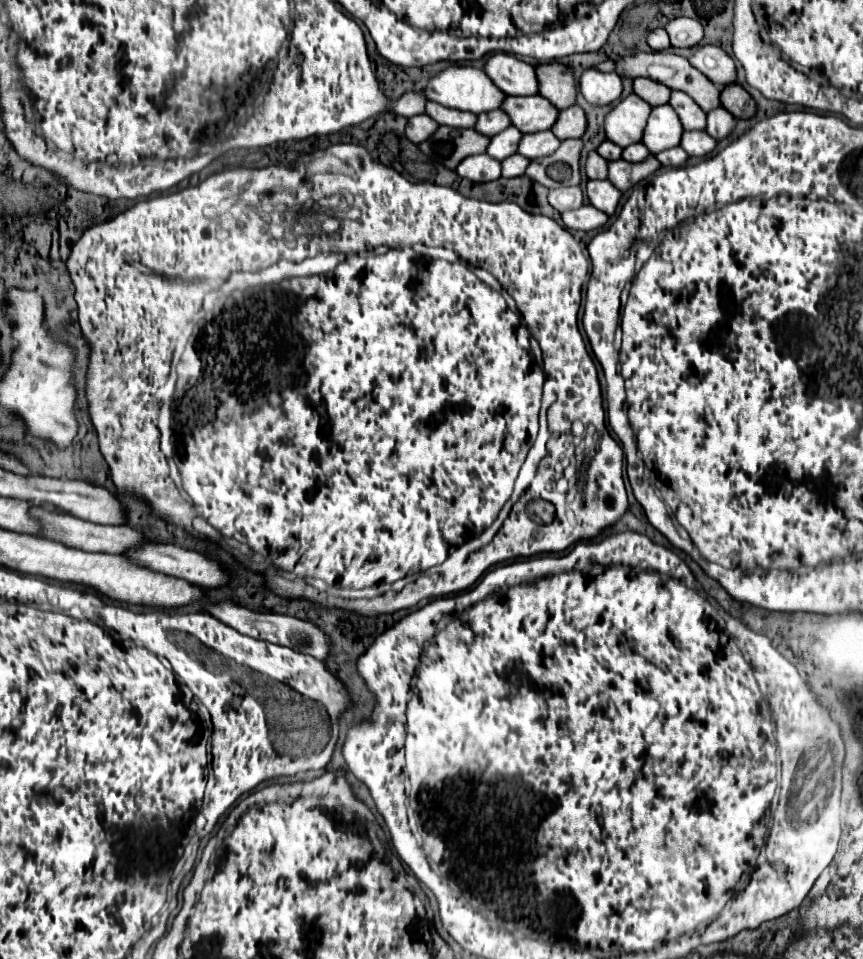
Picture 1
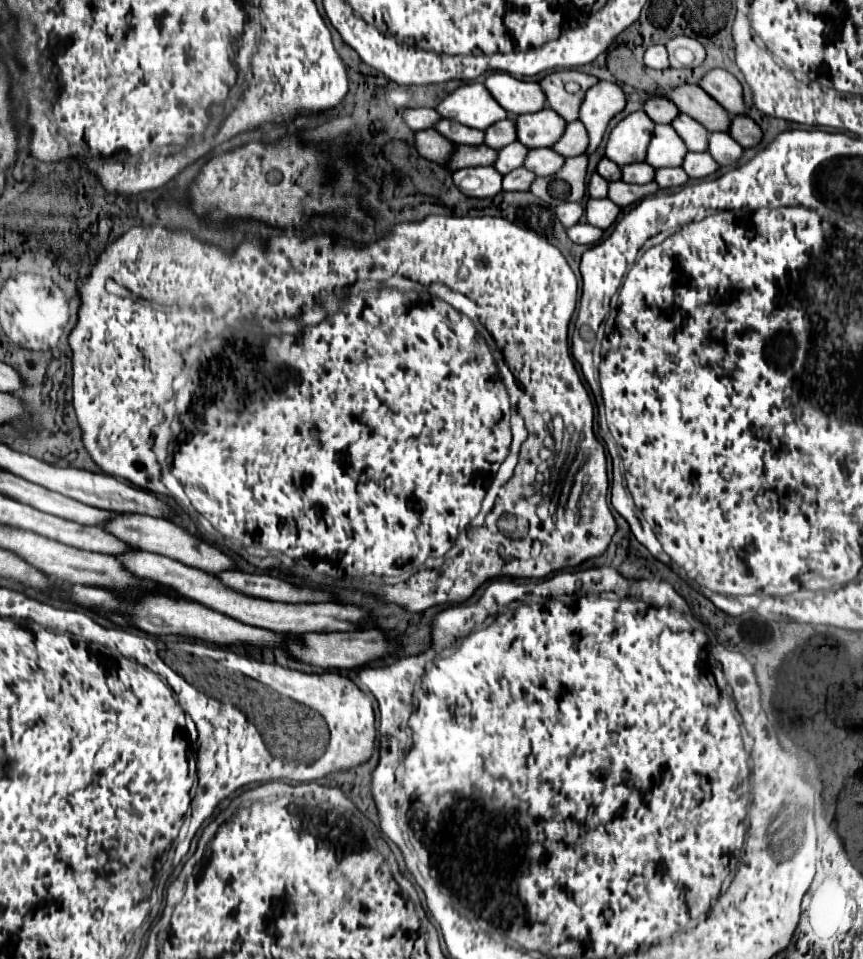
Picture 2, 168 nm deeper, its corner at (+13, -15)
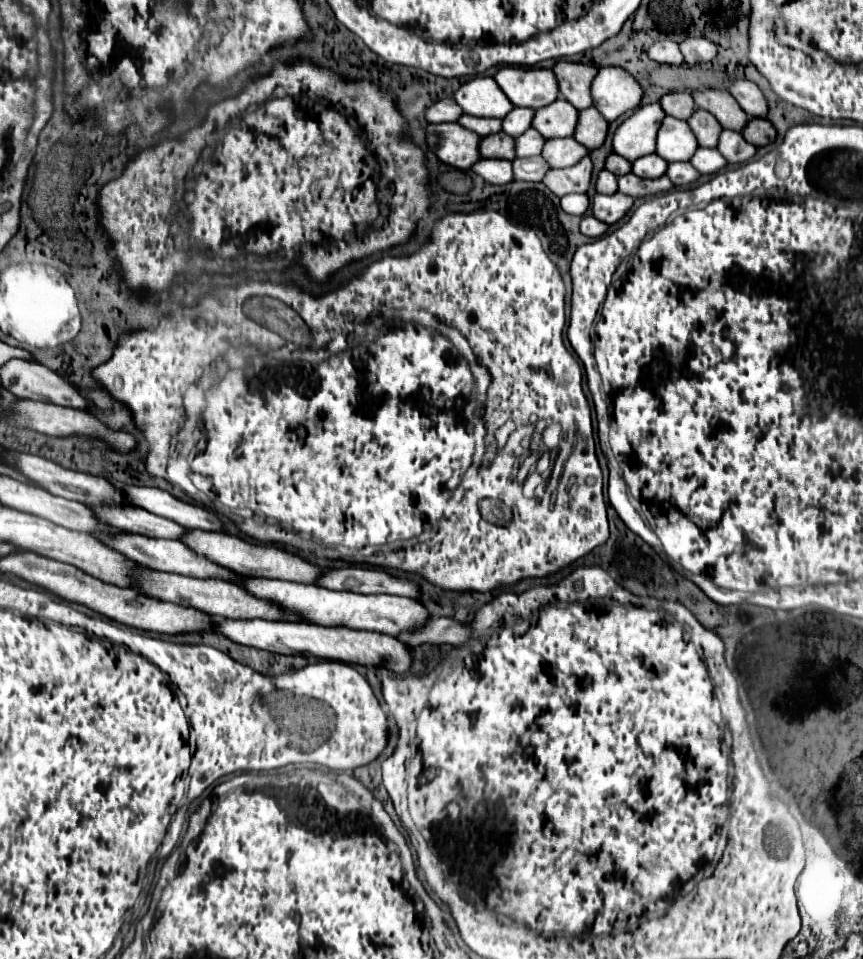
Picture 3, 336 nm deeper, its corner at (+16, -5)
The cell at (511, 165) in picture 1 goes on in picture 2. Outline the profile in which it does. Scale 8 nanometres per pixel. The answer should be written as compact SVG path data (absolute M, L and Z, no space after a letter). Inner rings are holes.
M519 167L519 169L515 169L503 177L503 191L529 191L535 177L537 175L533 171Z

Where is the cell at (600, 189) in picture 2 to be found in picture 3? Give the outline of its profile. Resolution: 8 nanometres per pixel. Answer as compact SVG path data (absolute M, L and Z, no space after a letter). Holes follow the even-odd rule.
M602 169L598 173L598 179L596 179L596 191L598 193L604 193L604 195L612 195L618 191L618 183L616 183L616 175L612 175L610 171Z

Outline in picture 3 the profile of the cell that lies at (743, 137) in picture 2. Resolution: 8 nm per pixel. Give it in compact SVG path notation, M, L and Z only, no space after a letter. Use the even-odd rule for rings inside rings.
M752 117L746 127L742 129L742 137L756 145L756 147L762 147L762 145L768 145L774 141L776 137L776 129L772 127L772 123L768 119L760 119L760 117Z

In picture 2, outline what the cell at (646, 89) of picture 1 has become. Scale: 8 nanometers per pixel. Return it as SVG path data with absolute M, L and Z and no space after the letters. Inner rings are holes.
M653 97L645 103L645 113L655 121L655 123L671 123L677 115L679 109L673 101L665 99L665 97Z

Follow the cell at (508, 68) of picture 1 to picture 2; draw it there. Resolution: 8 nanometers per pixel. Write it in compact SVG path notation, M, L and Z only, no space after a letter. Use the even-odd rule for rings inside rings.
M493 73L487 77L485 87L495 101L513 115L537 113L547 105L547 97L535 81L519 81L507 73Z

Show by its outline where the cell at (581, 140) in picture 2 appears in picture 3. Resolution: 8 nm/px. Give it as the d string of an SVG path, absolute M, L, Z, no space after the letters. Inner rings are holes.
M590 107L590 109L584 109L578 113L578 123L576 123L572 137L580 145L584 145L588 149L596 149L604 143L606 131L608 131L608 123L594 107Z

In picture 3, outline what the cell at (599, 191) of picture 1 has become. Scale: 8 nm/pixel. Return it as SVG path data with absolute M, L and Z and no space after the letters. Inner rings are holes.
M614 193L614 195L594 195L594 203L592 203L592 213L596 219L612 225L616 221L620 221L626 211L632 207L634 199L622 193Z

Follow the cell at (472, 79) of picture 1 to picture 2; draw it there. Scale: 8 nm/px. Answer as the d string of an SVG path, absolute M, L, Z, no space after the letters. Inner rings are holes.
M481 83L459 87L437 107L437 111L445 119L453 119L475 129L487 129L507 117L507 111L491 99L491 93Z

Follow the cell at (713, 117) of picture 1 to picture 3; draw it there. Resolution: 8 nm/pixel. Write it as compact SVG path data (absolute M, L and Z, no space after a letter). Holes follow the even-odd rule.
M724 129L720 133L716 149L724 155L724 159L728 163L744 163L744 161L752 159L756 153L756 147L746 143L738 131L728 131L728 129Z

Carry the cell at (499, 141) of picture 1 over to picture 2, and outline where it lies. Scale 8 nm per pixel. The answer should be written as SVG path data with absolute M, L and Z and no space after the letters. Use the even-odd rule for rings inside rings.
M515 141L515 143L511 143L511 145L507 145L507 147L503 147L499 151L499 159L495 161L495 169L505 175L505 173L521 167L525 157L527 157L527 153L529 153L529 147L525 147L523 143Z

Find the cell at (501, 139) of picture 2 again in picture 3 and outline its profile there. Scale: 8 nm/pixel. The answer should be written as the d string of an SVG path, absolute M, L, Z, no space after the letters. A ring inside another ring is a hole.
M514 107L514 109L502 119L502 131L508 133L510 137L518 137L520 133L524 133L524 131L530 127L532 115L534 115L534 109Z

